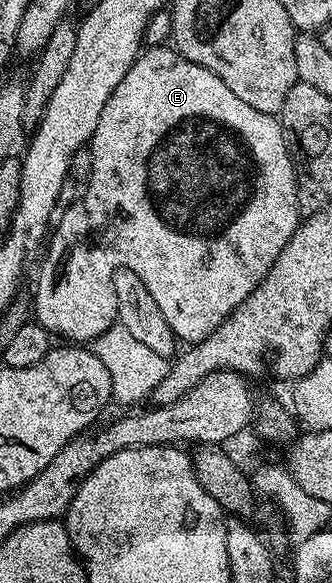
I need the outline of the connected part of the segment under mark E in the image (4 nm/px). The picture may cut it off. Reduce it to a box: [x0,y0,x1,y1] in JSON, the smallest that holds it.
[32,47,300,346]

